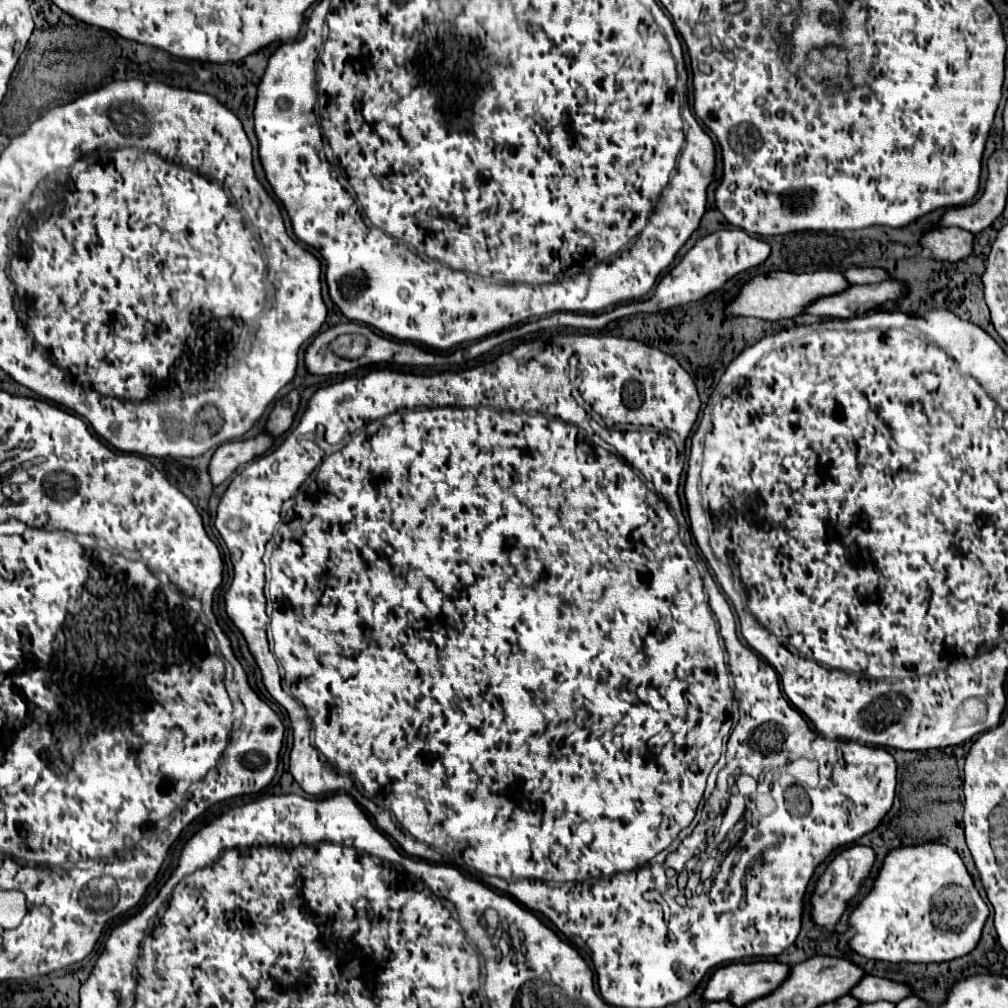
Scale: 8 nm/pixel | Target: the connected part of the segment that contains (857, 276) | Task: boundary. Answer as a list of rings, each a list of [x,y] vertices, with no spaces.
[[[850,268],[846,278],[850,278],[850,284],[878,284],[890,280],[890,274],[884,268]]]

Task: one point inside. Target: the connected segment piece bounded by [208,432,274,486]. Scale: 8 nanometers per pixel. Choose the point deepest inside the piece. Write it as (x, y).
(232, 455)

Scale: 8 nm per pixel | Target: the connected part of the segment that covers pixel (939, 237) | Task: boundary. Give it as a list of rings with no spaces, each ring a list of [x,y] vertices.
[[[936,228],[924,234],[922,246],[934,252],[934,258],[958,262],[974,252],[974,234],[962,228]]]

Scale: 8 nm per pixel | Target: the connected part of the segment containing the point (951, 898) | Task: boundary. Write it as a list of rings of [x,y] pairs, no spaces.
[[[922,844],[892,850],[880,876],[874,882],[874,890],[860,898],[852,908],[850,926],[854,934],[850,936],[850,948],[866,958],[884,962],[948,962],[972,952],[982,936],[984,922],[990,910],[988,904],[978,894],[972,876],[968,874],[962,858],[948,846],[942,844]]]

